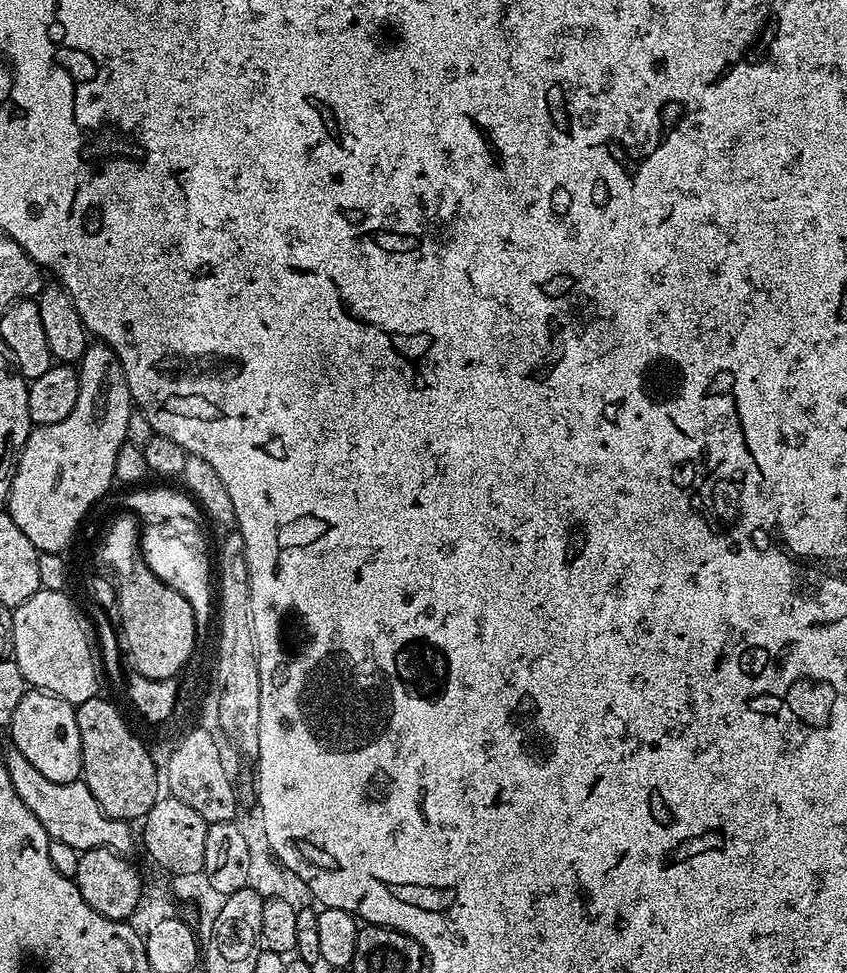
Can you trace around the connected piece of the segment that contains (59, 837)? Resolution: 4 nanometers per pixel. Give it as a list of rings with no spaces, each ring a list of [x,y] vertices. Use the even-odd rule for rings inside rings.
[[[8,746],[2,756],[2,762],[10,774],[10,782],[14,782],[14,791],[18,793],[18,798],[22,798],[22,802],[26,802],[26,810],[30,810],[30,814],[34,814],[34,818],[38,818],[38,822],[42,822],[49,840],[66,842],[66,846],[74,846],[78,850],[109,848],[111,852],[121,854],[128,854],[128,851],[131,850],[133,825],[129,821],[113,820],[111,816],[107,816],[102,810],[102,806],[94,798],[94,794],[90,794],[83,779],[65,784],[50,782],[50,778],[38,774],[38,770],[34,770],[34,766],[30,766],[30,762],[26,762],[26,754],[22,754],[22,750],[18,750],[14,746]]]

